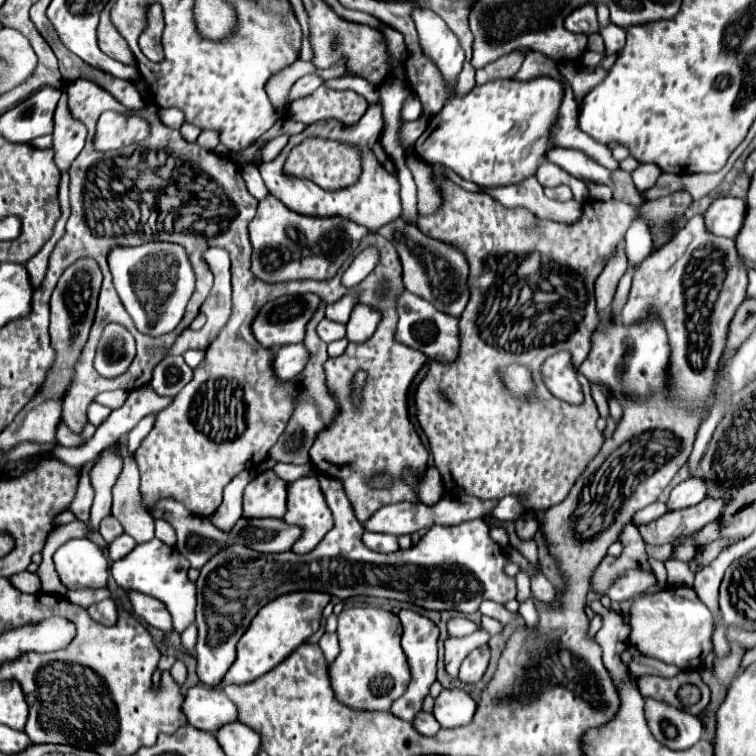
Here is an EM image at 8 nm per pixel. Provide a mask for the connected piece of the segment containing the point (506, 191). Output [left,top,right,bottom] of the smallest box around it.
[481,179,583,223]

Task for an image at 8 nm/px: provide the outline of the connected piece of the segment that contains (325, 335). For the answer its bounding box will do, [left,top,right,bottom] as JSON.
[315,317,345,343]

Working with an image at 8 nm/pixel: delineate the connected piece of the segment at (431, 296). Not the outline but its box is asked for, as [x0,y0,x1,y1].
[377,217,471,315]

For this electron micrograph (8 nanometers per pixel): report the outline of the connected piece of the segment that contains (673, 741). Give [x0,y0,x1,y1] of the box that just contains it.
[645,697,703,749]

